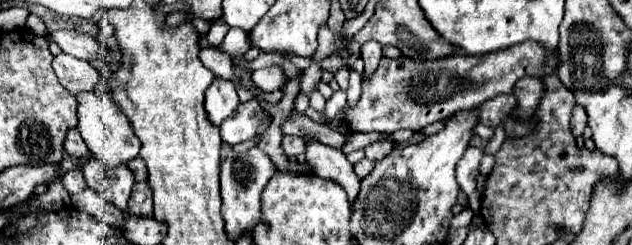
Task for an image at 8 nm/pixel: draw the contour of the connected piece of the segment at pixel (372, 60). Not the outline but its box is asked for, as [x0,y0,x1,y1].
[362,41,382,77]

